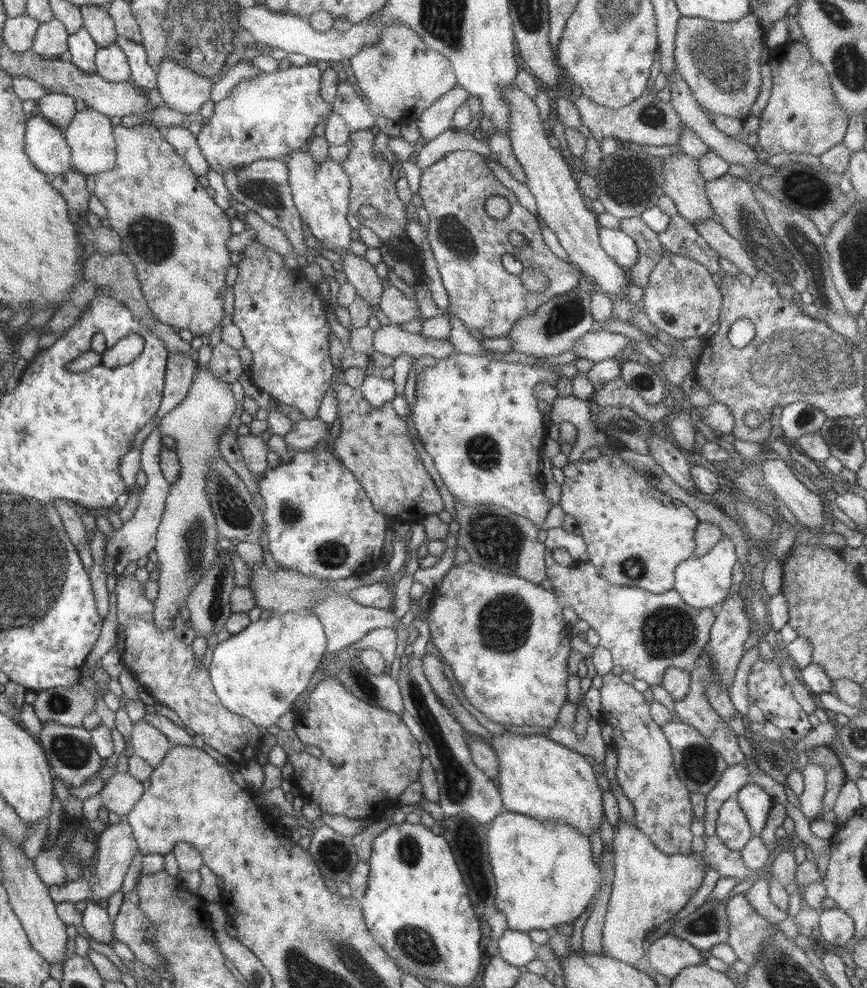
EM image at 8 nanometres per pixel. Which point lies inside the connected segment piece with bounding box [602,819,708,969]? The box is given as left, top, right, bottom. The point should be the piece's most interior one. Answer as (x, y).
(649, 888)

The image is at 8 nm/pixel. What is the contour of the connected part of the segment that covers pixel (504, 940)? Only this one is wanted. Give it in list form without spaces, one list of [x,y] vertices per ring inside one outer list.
[[[507,929],[498,942],[500,957],[506,963],[524,969],[538,954],[532,950],[532,940],[528,933]]]

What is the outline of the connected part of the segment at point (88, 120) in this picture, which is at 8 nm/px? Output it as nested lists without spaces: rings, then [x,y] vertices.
[[[86,109],[77,112],[72,122],[65,128],[65,136],[68,146],[71,148],[71,159],[74,170],[88,176],[112,170],[116,164],[117,150],[113,126],[110,117],[94,109]]]

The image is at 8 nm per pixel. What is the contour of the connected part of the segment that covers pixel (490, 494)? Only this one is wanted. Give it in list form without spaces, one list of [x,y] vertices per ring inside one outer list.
[[[452,353],[436,360],[436,365],[416,375],[415,397],[412,405],[406,403],[404,394],[395,394],[391,400],[398,417],[406,421],[412,413],[412,422],[424,450],[432,457],[436,470],[453,496],[464,506],[496,505],[531,520],[540,527],[546,522],[550,504],[544,496],[544,479],[538,459],[543,453],[549,434],[549,408],[540,404],[534,394],[536,384],[549,382],[556,387],[558,375],[551,368],[540,368],[490,358],[484,355]]]

